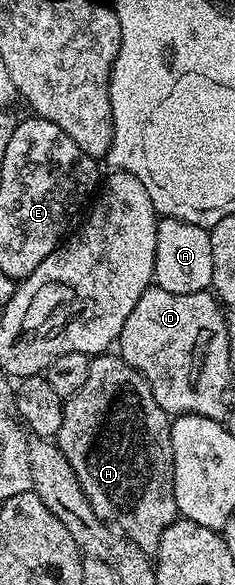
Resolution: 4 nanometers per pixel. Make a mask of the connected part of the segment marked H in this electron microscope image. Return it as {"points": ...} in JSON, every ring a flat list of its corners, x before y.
{"points":[[101,353,91,360,86,383,72,396,64,399,62,425,54,437,60,452,70,461,70,469,78,477,86,493,86,501,101,521,116,528,149,557,155,556,162,533,178,517,174,497,174,449,172,419,154,401,150,385,125,359,116,353]]}

